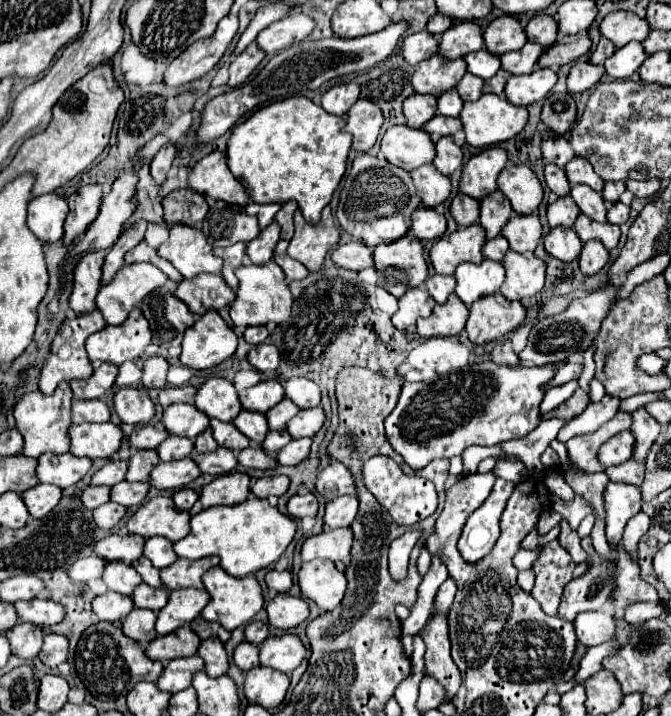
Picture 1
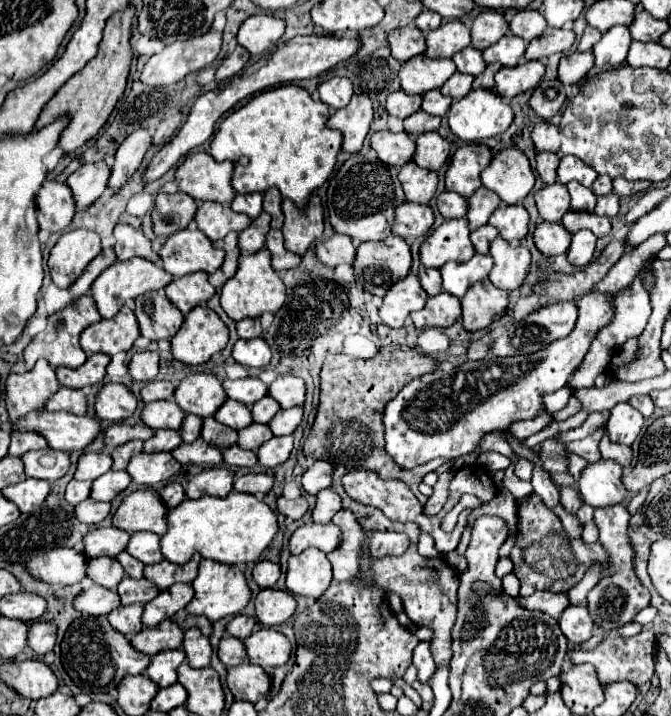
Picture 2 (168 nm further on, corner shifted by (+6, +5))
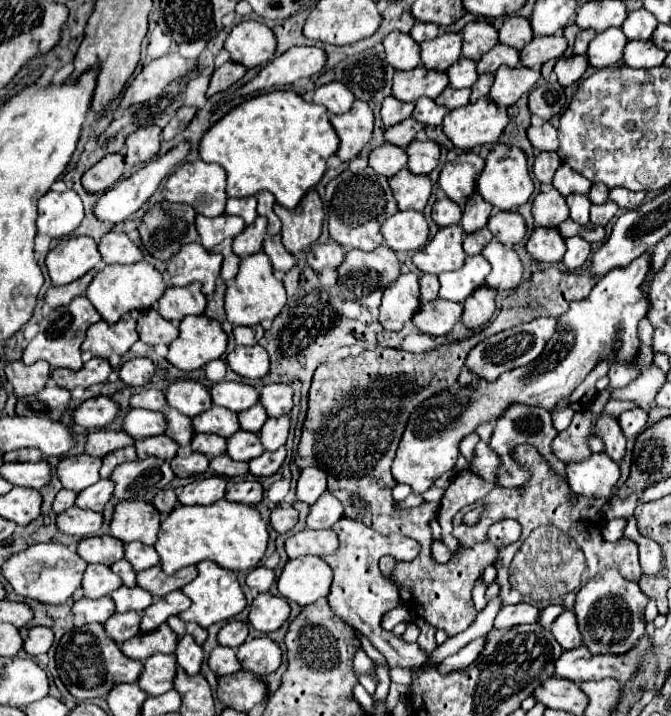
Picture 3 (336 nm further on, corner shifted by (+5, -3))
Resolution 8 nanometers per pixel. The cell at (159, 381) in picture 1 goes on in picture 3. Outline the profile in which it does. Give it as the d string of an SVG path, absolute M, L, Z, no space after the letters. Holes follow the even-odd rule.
M131 359L121 367L119 377L125 385L143 387L151 381L153 371L155 371L155 365L153 365L151 359Z

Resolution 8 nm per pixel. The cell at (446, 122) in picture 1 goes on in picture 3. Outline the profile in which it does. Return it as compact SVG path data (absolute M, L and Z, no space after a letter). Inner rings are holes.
M409 117L409 119L405 119L405 121L401 121L401 123L393 125L393 127L389 127L389 129L385 131L385 139L387 139L389 143L399 145L399 147L405 149L411 141L415 141L415 135L417 135L421 129L425 129L425 125L421 125L419 121L413 121L413 117Z

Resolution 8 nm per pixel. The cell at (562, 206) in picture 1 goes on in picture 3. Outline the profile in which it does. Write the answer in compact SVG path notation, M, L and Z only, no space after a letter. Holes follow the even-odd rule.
M557 189L539 193L533 199L533 217L535 223L541 227L559 227L569 217L569 207L565 203L565 197Z

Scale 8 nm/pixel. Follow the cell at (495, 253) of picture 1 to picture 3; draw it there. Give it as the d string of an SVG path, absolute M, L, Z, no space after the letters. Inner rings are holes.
M479 229L475 233L469 233L463 241L463 249L467 255L479 255L481 249L493 239L493 235L489 233L489 229Z

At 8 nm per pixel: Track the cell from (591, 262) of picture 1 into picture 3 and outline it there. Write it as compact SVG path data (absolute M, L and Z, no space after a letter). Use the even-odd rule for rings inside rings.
M569 237L569 239L565 239L565 243L567 243L567 253L563 257L563 263L567 265L569 271L581 269L585 265L585 261L589 259L591 245L583 237Z

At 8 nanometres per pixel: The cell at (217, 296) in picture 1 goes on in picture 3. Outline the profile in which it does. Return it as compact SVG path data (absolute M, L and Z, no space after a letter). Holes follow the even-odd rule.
M191 283L187 287L167 287L159 299L159 313L171 321L181 323L187 315L201 315L205 311L207 299L201 293L201 285Z

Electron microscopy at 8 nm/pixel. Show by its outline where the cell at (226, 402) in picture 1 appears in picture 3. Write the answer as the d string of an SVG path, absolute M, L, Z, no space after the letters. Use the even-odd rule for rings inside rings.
M175 381L169 385L167 403L187 417L197 417L213 407L209 389L199 381Z

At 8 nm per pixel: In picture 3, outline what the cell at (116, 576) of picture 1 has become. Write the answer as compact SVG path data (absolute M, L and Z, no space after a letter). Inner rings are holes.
M89 565L83 573L83 591L85 591L85 597L91 597L91 599L111 595L121 585L123 585L121 577L117 577L111 571L111 567L105 567L105 565Z

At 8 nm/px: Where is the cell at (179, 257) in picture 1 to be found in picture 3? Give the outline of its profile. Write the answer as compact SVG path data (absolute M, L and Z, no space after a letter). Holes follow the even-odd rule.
M189 243L169 259L167 273L171 277L171 285L185 287L199 281L203 285L203 293L211 295L221 273L221 261L221 253L207 251L201 243Z

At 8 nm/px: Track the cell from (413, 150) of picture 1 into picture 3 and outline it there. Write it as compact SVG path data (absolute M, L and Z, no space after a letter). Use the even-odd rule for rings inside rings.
M381 145L381 147L375 147L371 153L369 153L369 165L379 173L379 175L385 175L385 177L393 177L395 173L399 173L403 167L407 167L407 153L405 149L397 147L397 145Z

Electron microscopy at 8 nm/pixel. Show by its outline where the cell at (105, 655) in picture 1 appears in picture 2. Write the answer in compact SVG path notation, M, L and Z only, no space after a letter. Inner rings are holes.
M86 615L72 621L70 627L66 629L60 649L62 649L62 667L66 669L74 685L78 685L88 695L114 691L116 685L128 675L128 669L136 669L136 673L142 673L150 663L150 657L132 649L130 641L122 633L114 631L106 617Z

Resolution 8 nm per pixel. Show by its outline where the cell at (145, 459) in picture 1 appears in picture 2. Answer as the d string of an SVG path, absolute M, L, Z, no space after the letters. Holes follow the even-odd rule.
M128 441L128 443L124 443L124 445L120 445L120 447L116 447L114 451L112 451L112 469L126 469L126 465L128 465L128 461L132 459L132 455L136 453L136 445L142 445L140 441Z

